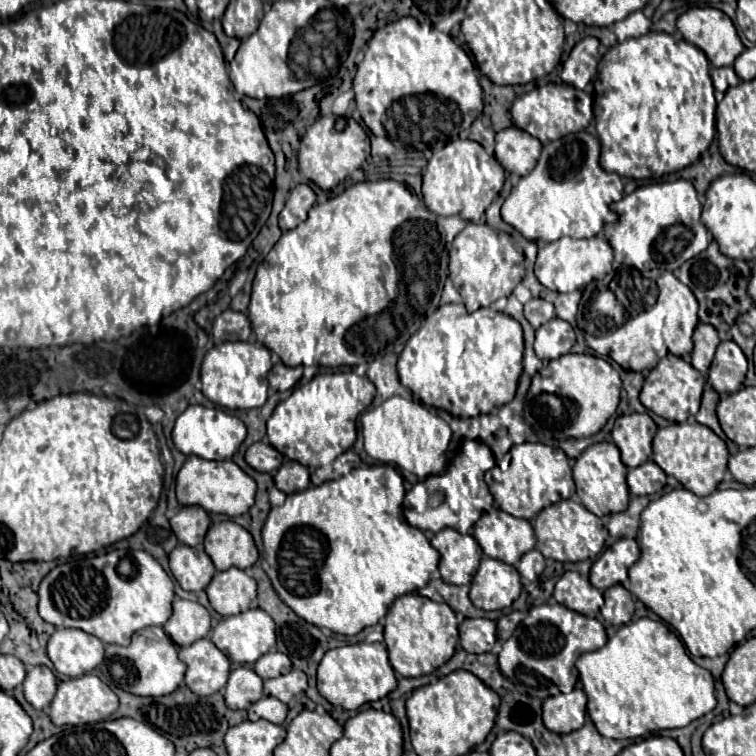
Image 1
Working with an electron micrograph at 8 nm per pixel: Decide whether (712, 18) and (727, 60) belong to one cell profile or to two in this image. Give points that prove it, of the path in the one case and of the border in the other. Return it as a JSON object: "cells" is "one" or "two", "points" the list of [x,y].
{"cells":"one","points":[[730,48]]}

